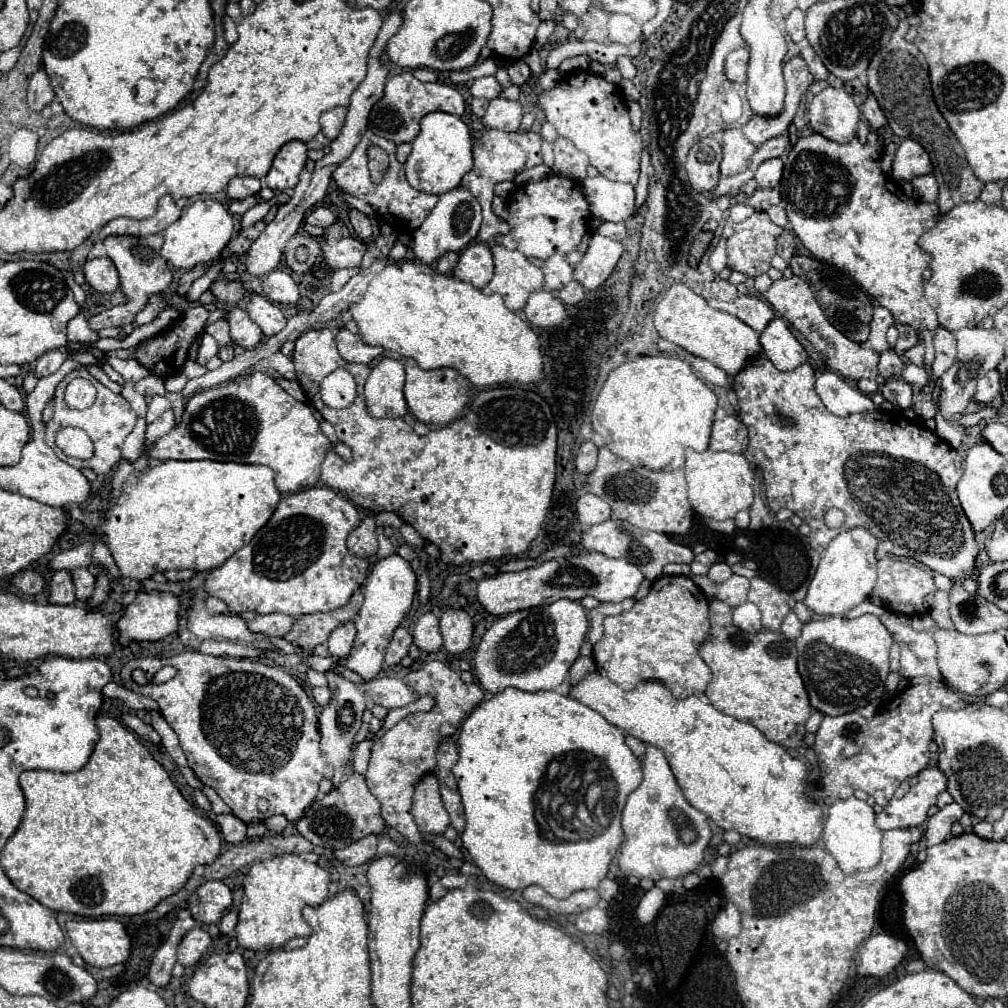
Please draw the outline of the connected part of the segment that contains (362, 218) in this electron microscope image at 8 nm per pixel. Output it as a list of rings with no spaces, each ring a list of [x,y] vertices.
[[[349,209],[349,219],[353,223],[353,229],[355,233],[363,239],[363,241],[373,241],[373,227],[371,227],[371,219],[357,211],[357,209]]]

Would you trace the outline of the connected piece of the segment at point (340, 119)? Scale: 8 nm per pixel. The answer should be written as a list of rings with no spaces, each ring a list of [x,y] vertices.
[[[335,107],[331,111],[325,111],[321,115],[321,127],[323,127],[323,133],[329,137],[329,139],[335,139],[345,123],[345,115],[347,115],[347,109],[345,107]]]

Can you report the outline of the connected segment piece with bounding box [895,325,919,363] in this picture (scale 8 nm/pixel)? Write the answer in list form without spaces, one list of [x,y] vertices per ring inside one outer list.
[[[897,325],[897,329],[899,329],[899,339],[897,339],[897,343],[895,343],[895,351],[899,353],[899,357],[901,357],[905,363],[909,363],[909,359],[905,357],[905,351],[911,349],[913,345],[917,345],[919,335],[917,335],[917,331],[915,331],[913,327],[909,327],[909,325]]]

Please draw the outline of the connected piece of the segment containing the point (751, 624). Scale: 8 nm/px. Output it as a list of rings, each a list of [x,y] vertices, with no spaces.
[[[747,601],[739,607],[733,609],[733,623],[743,629],[743,631],[749,631],[749,633],[757,633],[761,631],[761,613],[757,609],[755,603]]]

